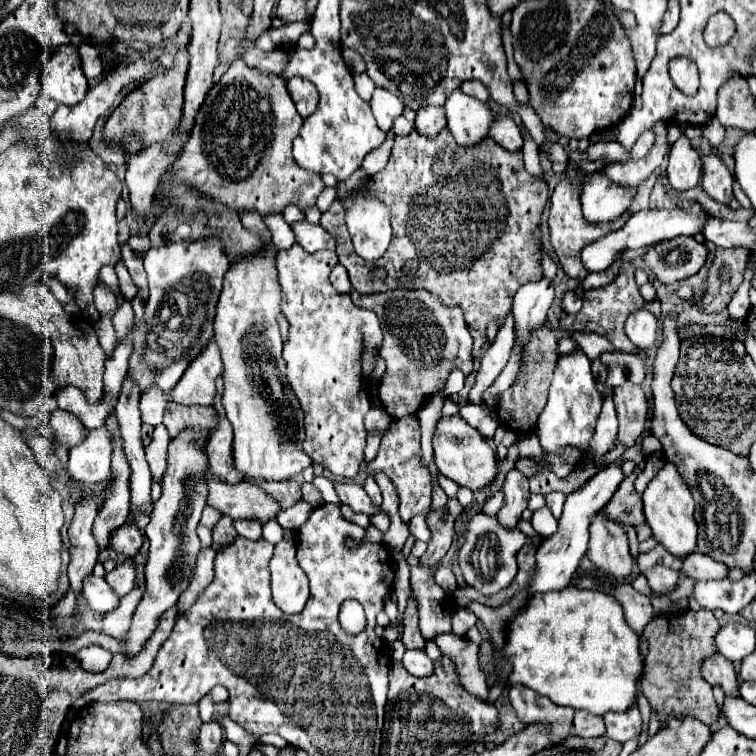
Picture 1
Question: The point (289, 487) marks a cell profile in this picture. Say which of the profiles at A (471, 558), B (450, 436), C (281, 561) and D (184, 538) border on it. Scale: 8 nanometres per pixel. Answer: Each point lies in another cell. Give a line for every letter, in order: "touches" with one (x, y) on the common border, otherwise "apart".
A: apart
B: apart
C: apart
D: apart

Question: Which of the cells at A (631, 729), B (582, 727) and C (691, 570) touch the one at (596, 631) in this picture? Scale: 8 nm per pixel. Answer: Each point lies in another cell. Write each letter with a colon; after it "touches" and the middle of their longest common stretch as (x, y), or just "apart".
A: touches (619, 712)
B: touches (589, 712)
C: apart

